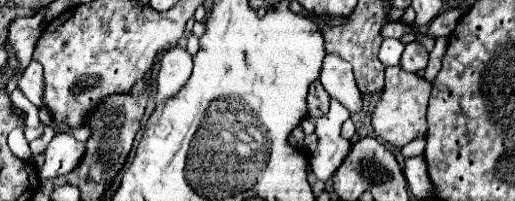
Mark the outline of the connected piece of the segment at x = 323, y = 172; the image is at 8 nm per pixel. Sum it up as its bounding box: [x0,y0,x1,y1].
[309,100,351,180]

